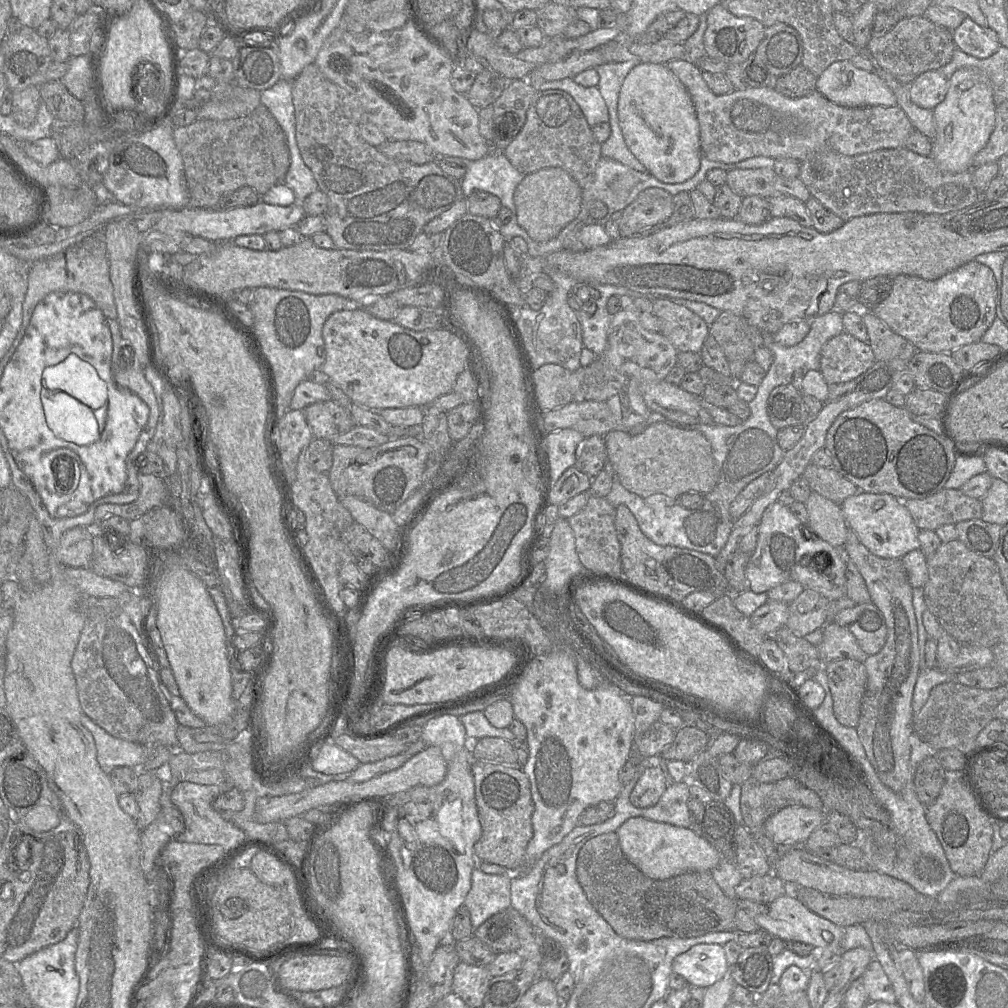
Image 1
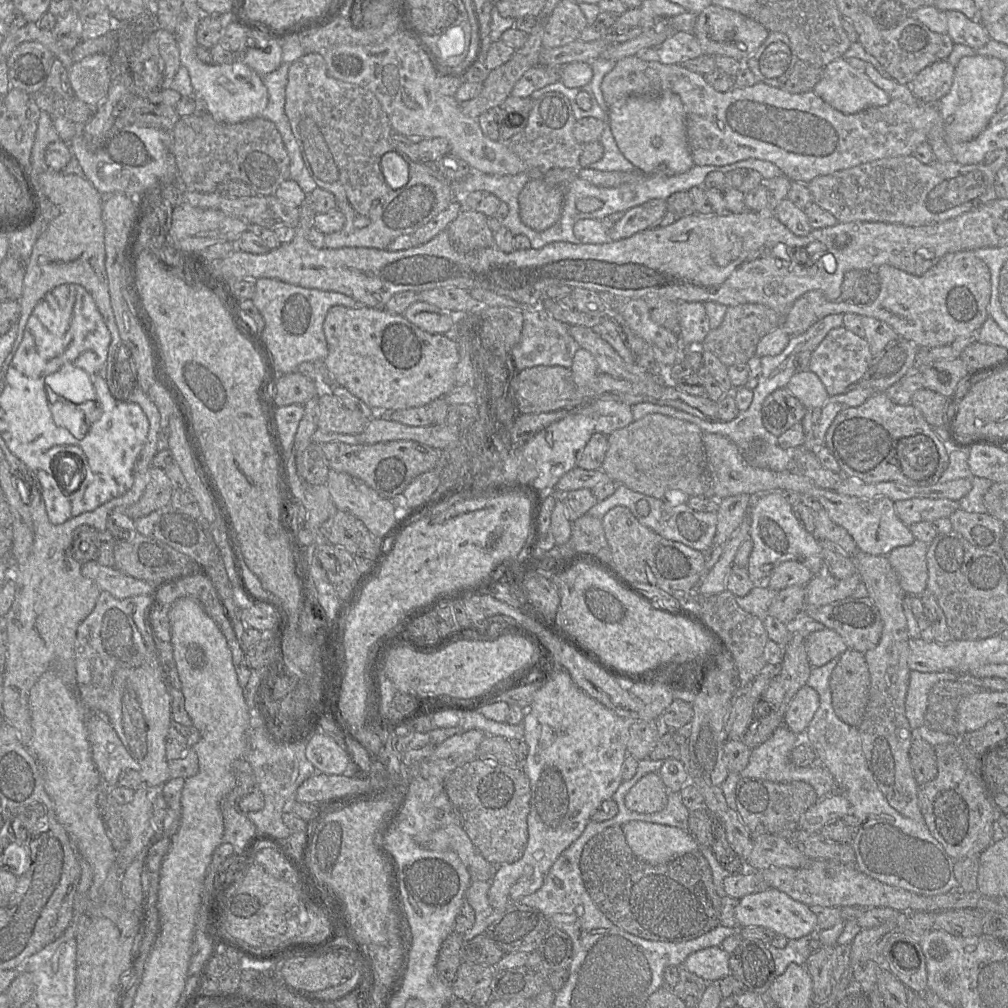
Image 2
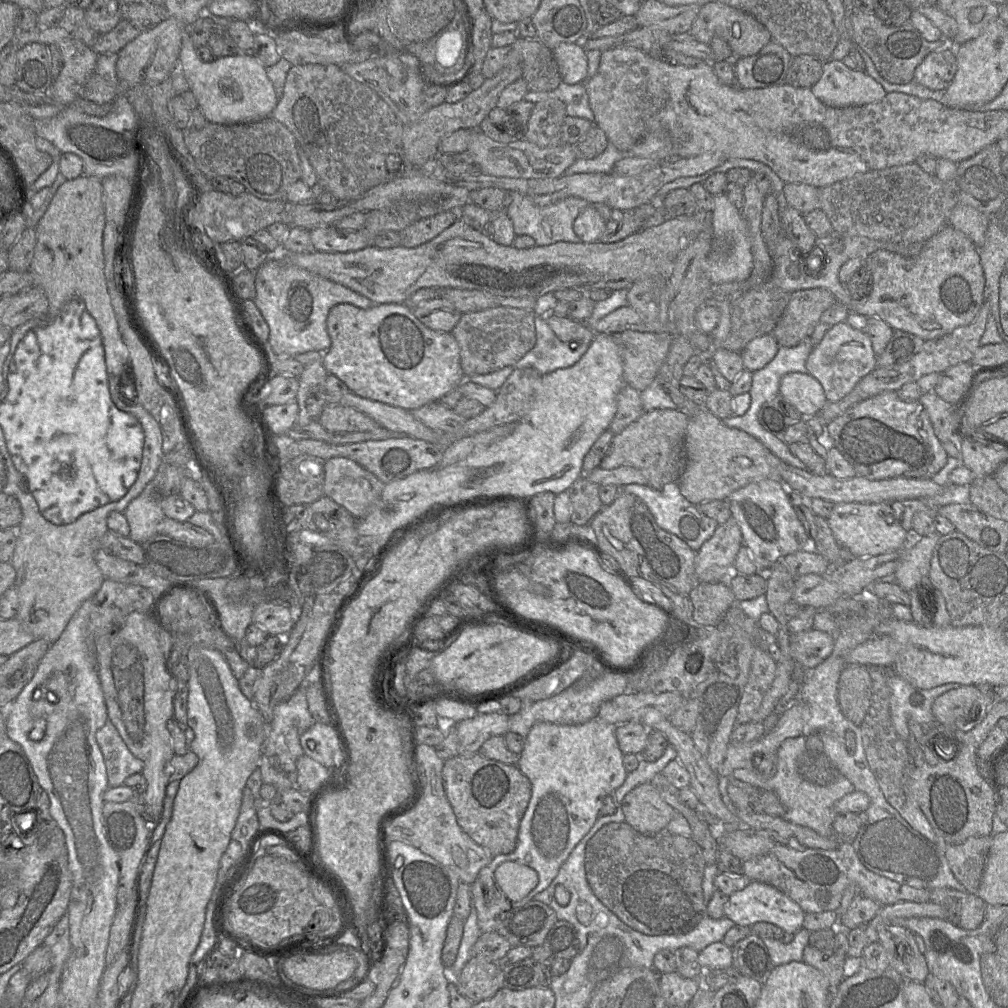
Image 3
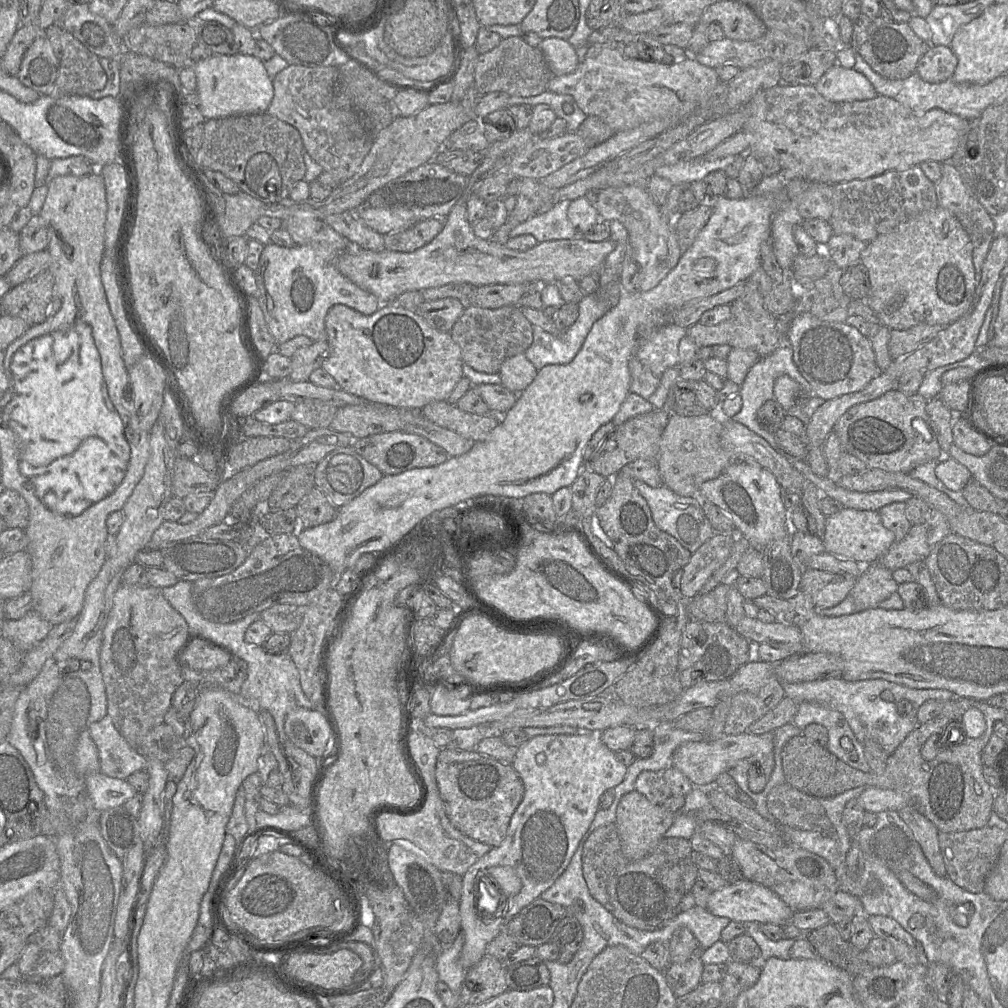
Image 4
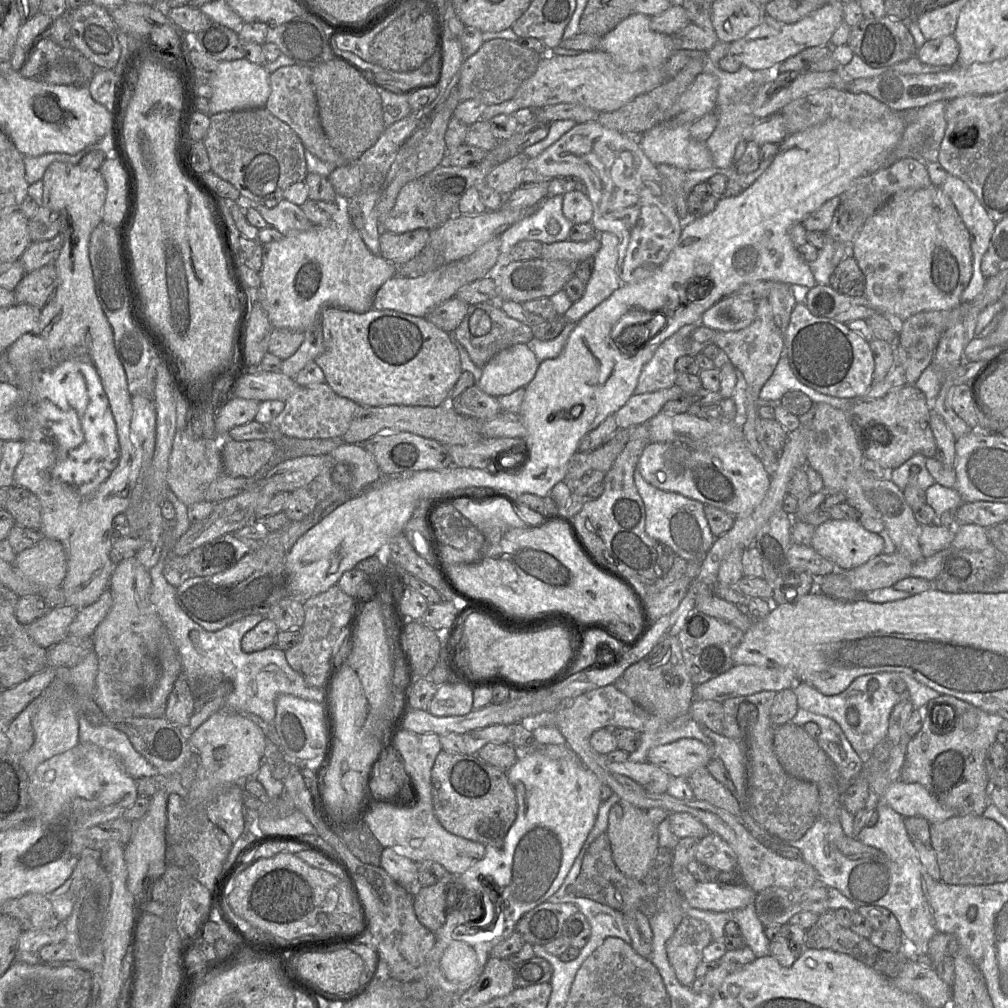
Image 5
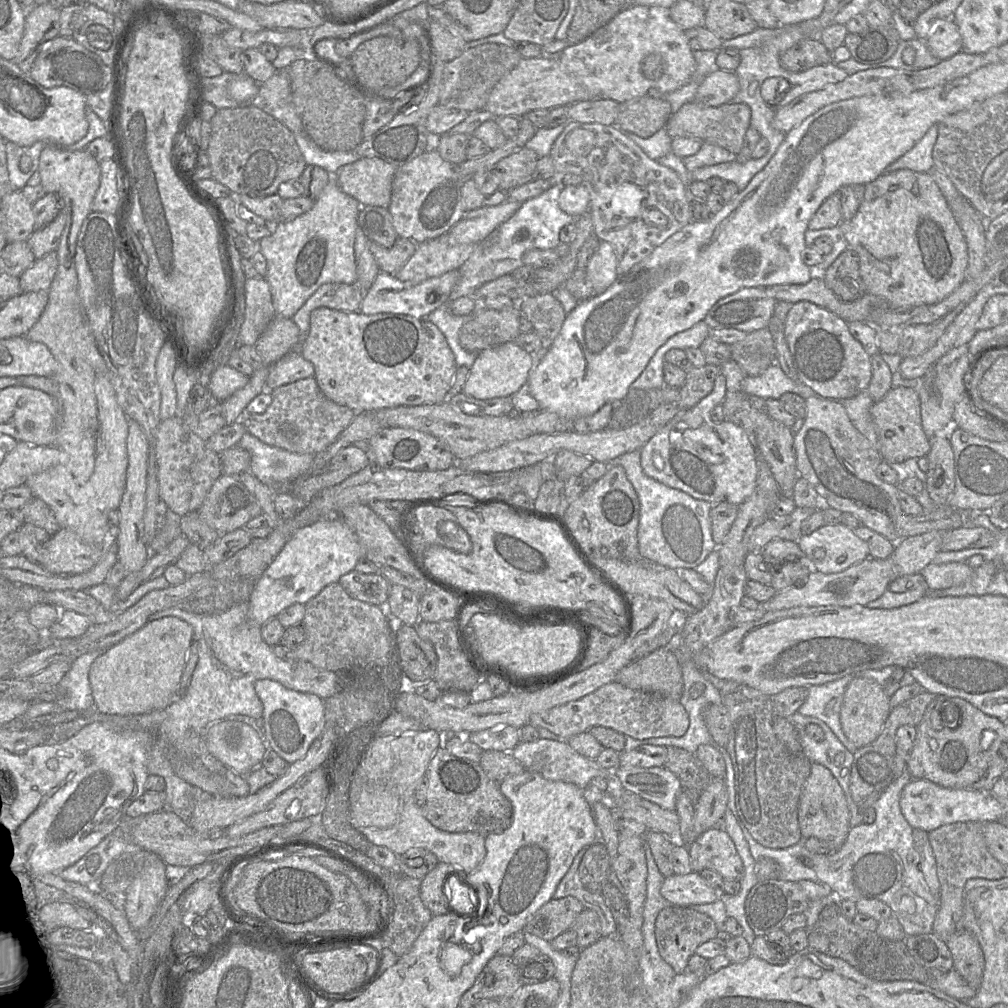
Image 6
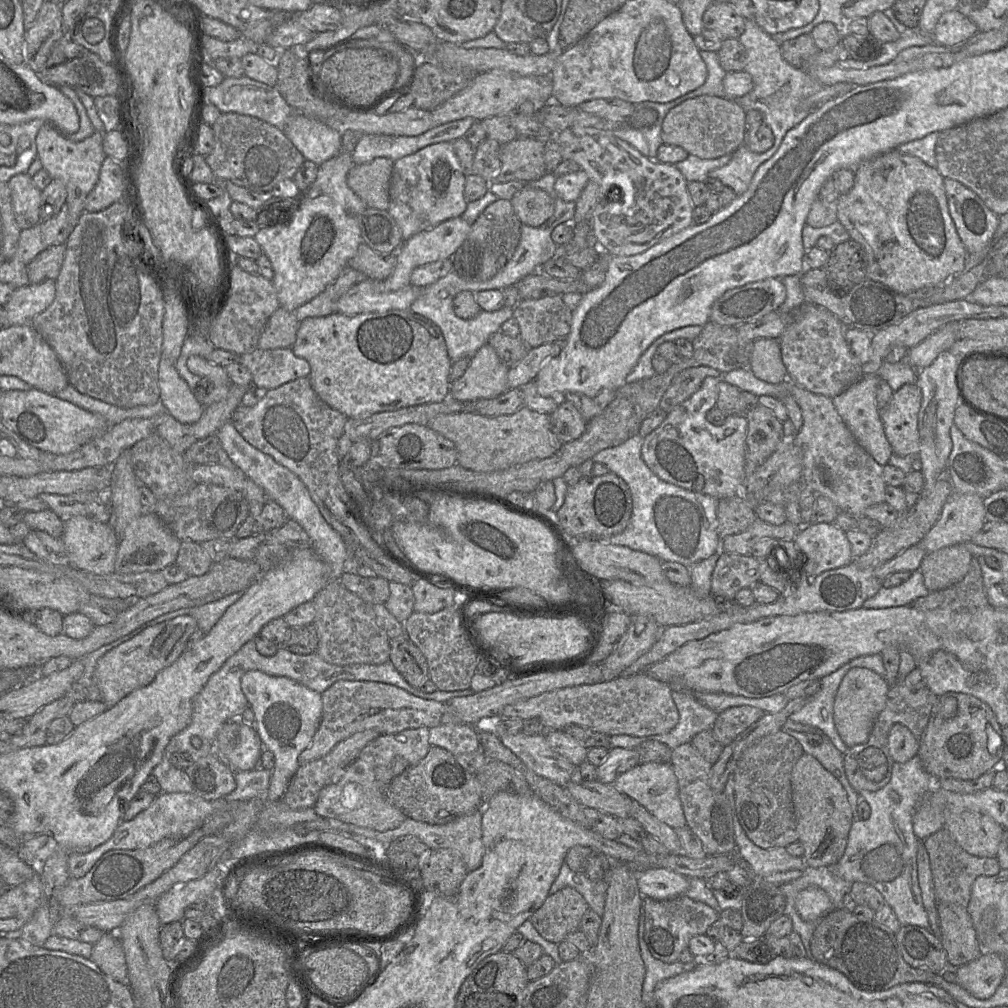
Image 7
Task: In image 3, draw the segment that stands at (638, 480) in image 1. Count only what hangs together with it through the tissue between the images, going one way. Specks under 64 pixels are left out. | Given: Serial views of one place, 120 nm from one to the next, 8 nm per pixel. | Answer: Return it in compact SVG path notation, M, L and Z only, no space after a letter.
M654 409L644 411L633 423L612 439L600 468L611 470L620 466L630 466L640 470L648 485L662 490L668 483L678 483L686 464L684 438L689 415L679 409Z

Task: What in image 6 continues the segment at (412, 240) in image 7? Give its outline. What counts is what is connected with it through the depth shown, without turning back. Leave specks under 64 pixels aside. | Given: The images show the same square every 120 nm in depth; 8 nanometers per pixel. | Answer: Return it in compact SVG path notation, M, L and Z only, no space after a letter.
M507 198L495 206L483 206L466 214L446 233L450 244L479 243L509 220L522 203Z

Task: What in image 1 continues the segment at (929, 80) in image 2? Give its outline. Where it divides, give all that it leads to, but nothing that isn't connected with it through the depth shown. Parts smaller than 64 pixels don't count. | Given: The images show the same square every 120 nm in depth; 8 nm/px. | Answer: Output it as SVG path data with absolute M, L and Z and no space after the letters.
M939 70L924 72L909 85L911 102L928 110L933 110L940 104L948 91L948 80Z

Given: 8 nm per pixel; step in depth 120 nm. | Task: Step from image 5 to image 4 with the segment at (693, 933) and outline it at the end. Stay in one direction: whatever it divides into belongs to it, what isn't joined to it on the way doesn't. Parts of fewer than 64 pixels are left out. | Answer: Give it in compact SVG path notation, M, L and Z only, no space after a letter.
M701 950L686 962L670 963L664 974L669 987L678 999L684 998L702 983L703 968Z

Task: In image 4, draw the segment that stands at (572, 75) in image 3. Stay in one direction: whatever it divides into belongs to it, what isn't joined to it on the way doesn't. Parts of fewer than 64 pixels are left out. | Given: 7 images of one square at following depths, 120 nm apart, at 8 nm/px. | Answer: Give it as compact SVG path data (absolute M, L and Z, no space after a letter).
M546 38L542 40L540 49L553 75L569 74L580 63L575 48L567 40Z

